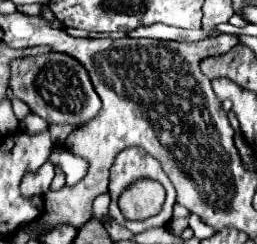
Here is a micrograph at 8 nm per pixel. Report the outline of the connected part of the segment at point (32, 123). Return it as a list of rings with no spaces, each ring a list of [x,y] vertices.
[[[30,113],[30,115],[22,121],[22,127],[24,127],[24,131],[28,131],[28,133],[40,133],[40,131],[48,129],[48,123],[46,123],[42,117]]]

